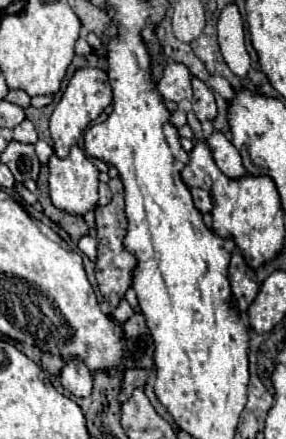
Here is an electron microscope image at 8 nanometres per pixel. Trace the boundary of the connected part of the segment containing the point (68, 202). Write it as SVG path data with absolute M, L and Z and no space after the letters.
M73 146L67 158L59 158L57 154L53 154L47 166L49 166L49 196L59 210L83 216L85 212L97 206L99 170L93 166L93 162L85 156L85 152L79 146Z

